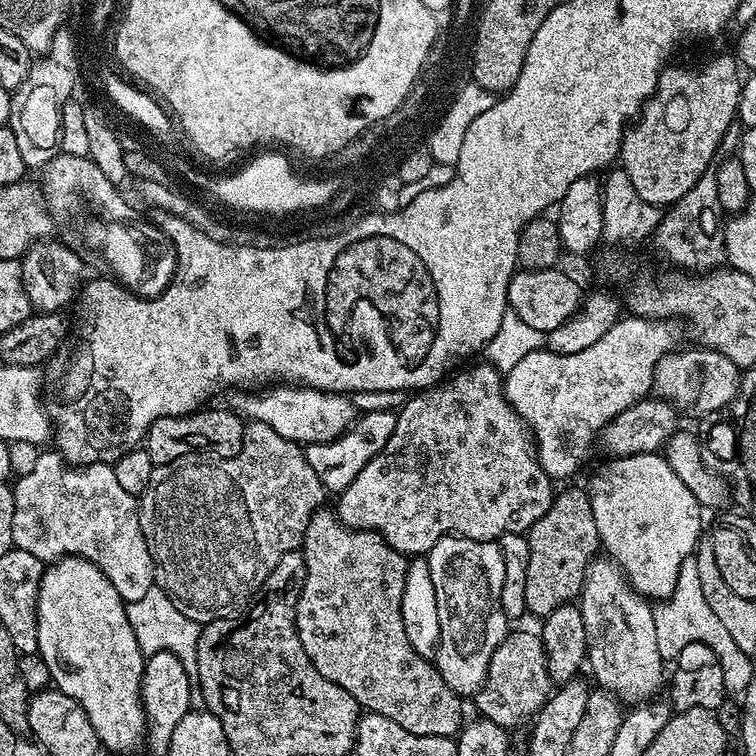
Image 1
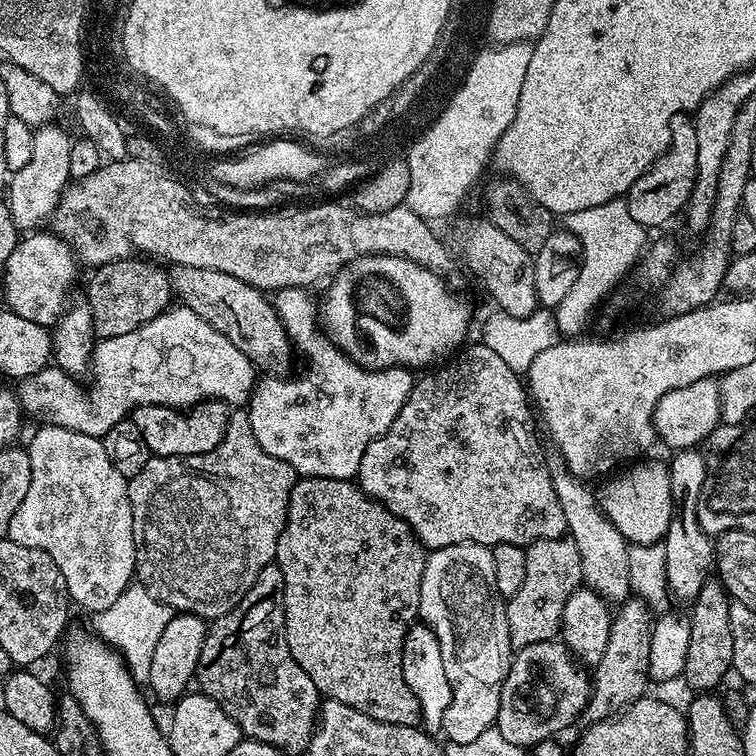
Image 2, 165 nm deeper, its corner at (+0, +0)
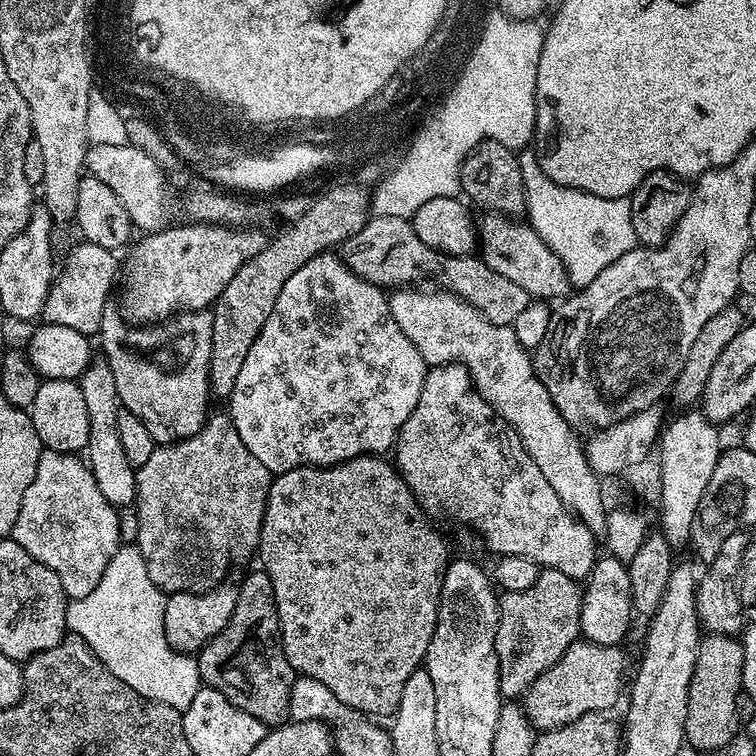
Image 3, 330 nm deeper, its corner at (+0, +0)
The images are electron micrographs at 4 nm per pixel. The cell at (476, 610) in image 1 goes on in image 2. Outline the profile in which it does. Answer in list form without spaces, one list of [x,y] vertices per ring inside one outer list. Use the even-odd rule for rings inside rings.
[[[459,544],[458,546],[446,546],[445,548],[438,548],[428,552],[426,570],[422,574],[419,619],[434,630],[434,634],[438,638],[438,646],[442,646],[442,662],[446,665],[446,678],[450,682],[450,690],[452,691],[450,706],[446,706],[446,714],[444,715],[443,735],[448,735],[447,739],[454,744],[474,742],[474,738],[478,738],[478,734],[482,734],[487,728],[491,728],[495,725],[498,706],[500,705],[500,695],[502,694],[502,686],[504,685],[504,680],[508,676],[508,671],[512,665],[512,658],[514,655],[514,649],[510,642],[510,626],[506,618],[506,600],[505,597],[498,594],[498,586],[494,586],[494,558],[492,557],[492,550],[489,545]]]

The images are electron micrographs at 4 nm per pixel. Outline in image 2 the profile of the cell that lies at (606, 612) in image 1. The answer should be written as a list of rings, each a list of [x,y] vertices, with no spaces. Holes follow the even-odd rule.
[[[559,454],[549,455],[547,462],[548,469],[550,470],[550,478],[554,482],[554,490],[558,495],[558,504],[562,507],[563,517],[566,518],[567,533],[578,548],[578,556],[581,559],[582,565],[583,585],[593,589],[609,603],[623,603],[631,593],[629,586],[630,572],[627,569],[627,555],[629,554],[630,547],[628,541],[622,534],[618,533],[618,528],[606,518],[593,489],[591,492],[589,489],[591,487],[585,481],[580,481],[574,474],[570,474],[570,470],[564,465],[564,460]]]

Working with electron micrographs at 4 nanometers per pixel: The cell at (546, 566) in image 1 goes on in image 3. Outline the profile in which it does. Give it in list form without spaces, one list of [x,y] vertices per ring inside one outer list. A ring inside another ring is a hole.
[[[546,568],[541,571],[534,586],[527,590],[505,592],[499,597],[500,617],[496,631],[496,653],[500,675],[500,695],[504,698],[520,698],[537,678],[576,640],[580,635],[580,611],[582,610],[582,588],[574,578],[560,570]]]

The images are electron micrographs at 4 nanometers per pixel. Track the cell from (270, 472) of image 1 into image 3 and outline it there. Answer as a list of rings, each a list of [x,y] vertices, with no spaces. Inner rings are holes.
[[[220,410],[220,413],[209,415],[208,422],[198,433],[185,440],[179,440],[177,444],[161,444],[156,447],[154,454],[150,454],[150,459],[141,468],[136,469],[136,498],[134,509],[136,508],[136,537],[134,543],[139,548],[142,558],[146,562],[146,570],[150,574],[150,582],[158,586],[165,594],[174,592],[208,592],[212,588],[217,588],[219,584],[225,583],[228,572],[228,556],[232,560],[253,559],[254,553],[260,546],[260,531],[264,525],[264,511],[266,510],[266,498],[272,485],[273,473],[269,472],[250,450],[246,450],[246,442],[238,438],[238,430],[234,430],[234,422],[227,411]]]

